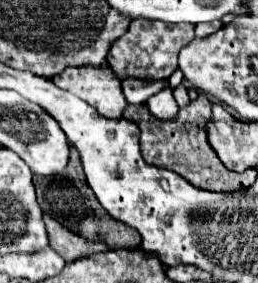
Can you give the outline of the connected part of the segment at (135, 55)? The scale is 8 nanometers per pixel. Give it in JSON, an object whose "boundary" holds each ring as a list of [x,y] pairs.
{"boundary":[[[136,19],[128,31],[112,45],[108,53],[108,65],[120,81],[134,77],[154,81],[158,77],[170,77],[178,69],[178,51],[194,39],[194,25],[166,25],[162,21]]]}

